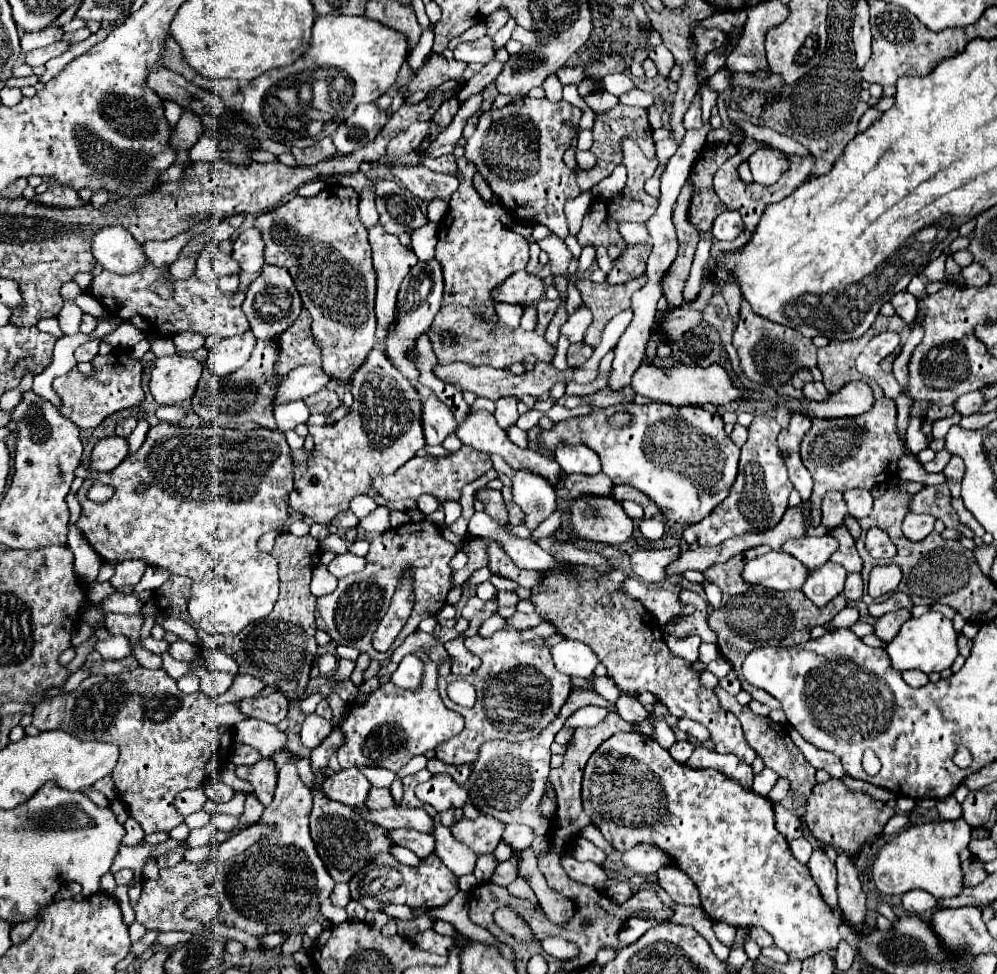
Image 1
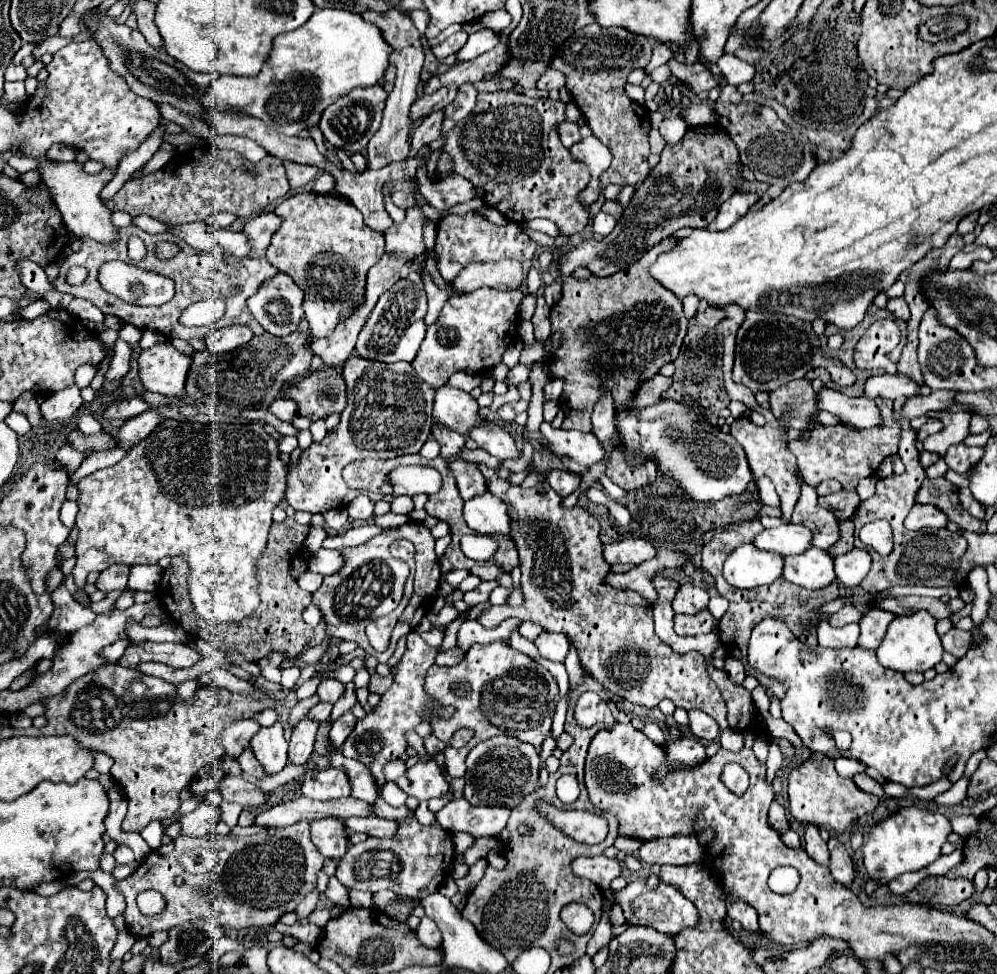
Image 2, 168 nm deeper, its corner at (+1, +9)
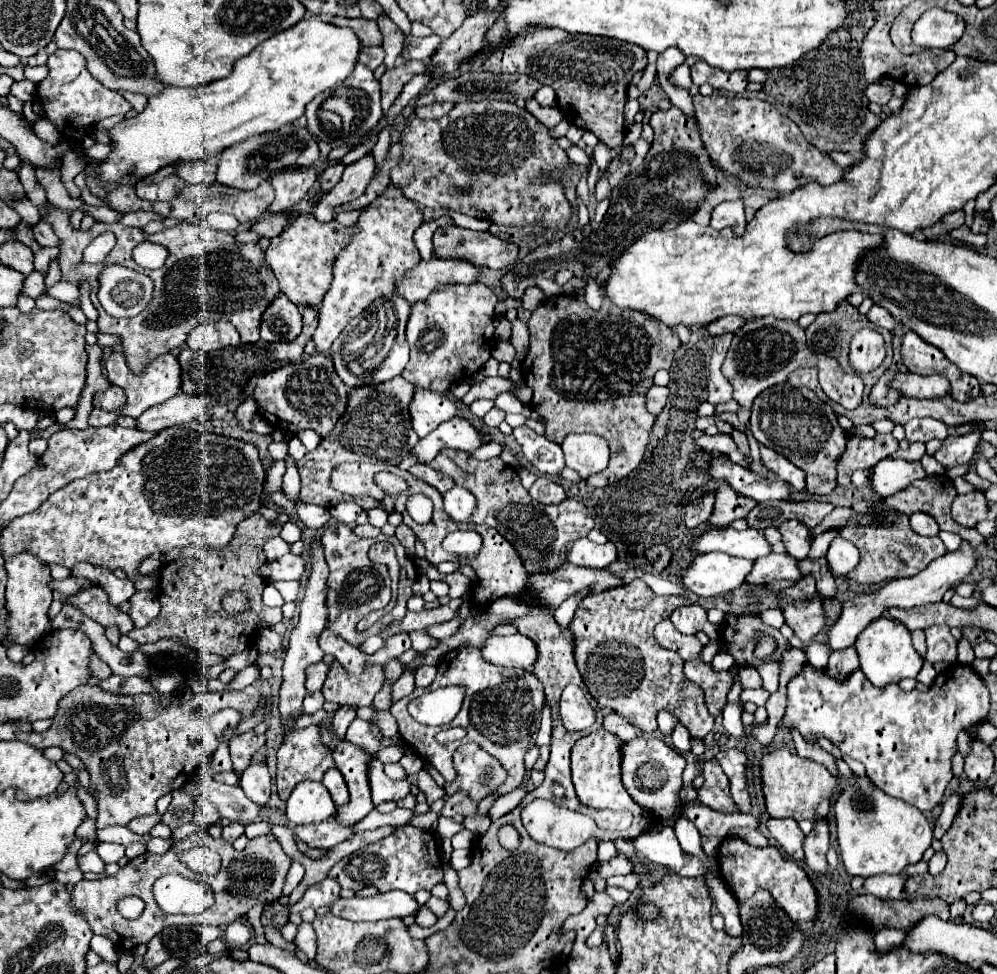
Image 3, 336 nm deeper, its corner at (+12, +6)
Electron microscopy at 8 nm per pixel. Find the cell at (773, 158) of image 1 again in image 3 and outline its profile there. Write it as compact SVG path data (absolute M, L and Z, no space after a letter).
M697 94L693 96L693 106L695 124L699 128L703 146L709 152L709 158L749 186L761 186L785 194L809 182L829 186L843 180L845 176L845 168L809 144L799 126L789 116L781 114L771 102L759 98Z

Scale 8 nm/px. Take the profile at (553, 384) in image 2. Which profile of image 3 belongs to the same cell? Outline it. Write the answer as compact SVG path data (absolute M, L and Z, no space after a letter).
M495 406L493 410L489 410L489 412L483 416L483 422L485 422L487 426L491 426L491 428L497 428L497 426L503 422L503 418L505 418L505 412Z

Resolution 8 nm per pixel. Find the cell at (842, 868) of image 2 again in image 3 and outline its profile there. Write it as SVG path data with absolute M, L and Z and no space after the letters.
M815 820L815 826L809 836L803 840L803 852L805 852L805 864L819 874L827 872L827 854L829 850L829 830L825 820Z

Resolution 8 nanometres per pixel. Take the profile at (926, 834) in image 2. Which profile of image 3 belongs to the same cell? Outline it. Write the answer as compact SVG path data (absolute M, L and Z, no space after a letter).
M867 776L847 778L839 784L839 796L833 804L837 820L837 842L843 864L851 876L899 874L905 866L917 864L931 846L931 826L913 806L885 796Z

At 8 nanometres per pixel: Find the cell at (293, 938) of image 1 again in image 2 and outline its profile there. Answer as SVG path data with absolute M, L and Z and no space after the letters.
M312 893L312 897L304 897L304 901L300 901L300 905L296 907L298 921L306 919L316 909L316 903L318 903L318 893Z

